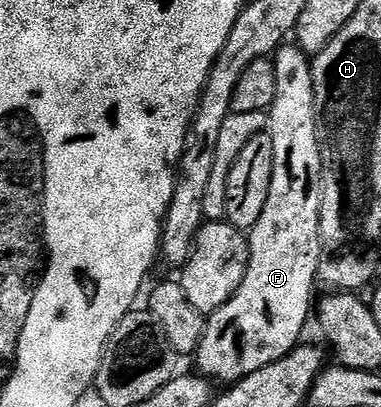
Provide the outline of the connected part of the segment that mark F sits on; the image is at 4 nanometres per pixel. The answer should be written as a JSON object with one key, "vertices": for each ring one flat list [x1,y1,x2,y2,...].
{"vertices":[[291,41,284,43,273,58,277,73,277,97,273,97,269,112,269,134,273,141,273,181,269,181,269,201,265,201,261,218,247,235,249,261,245,277,231,300,206,316,207,324,193,356,193,362,199,366,196,367,198,374,222,385,249,377,249,373,265,369,265,365,285,357,293,348,300,346,302,339,299,338,303,335,307,314,313,311,311,294,317,288,319,254,323,248,319,240,321,149,315,124,311,59]]}

